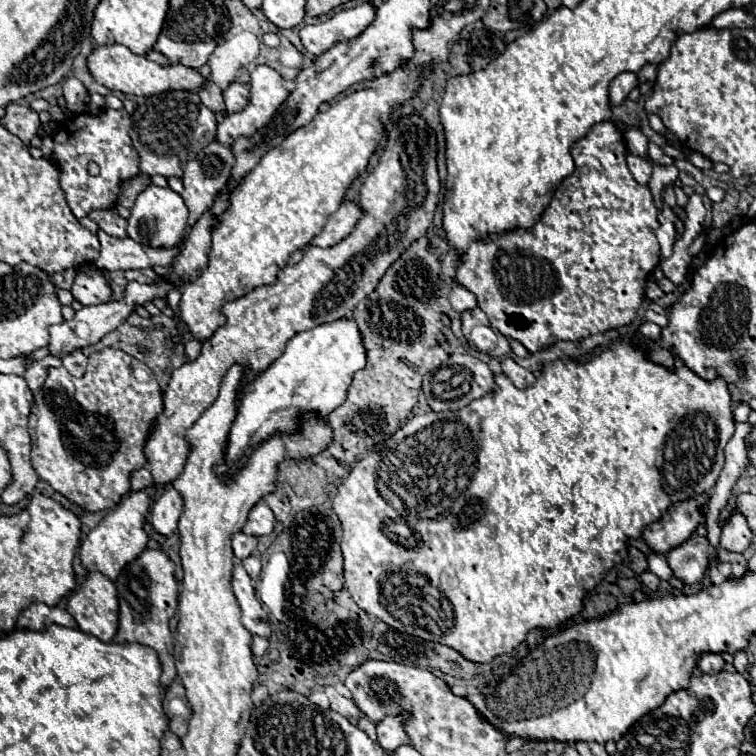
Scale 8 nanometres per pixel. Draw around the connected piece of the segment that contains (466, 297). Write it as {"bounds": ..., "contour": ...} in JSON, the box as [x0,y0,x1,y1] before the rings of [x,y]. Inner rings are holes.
{"bounds":[449,286,477,312],"contour":[[[453,286],[453,288],[451,288],[451,292],[449,292],[449,302],[451,302],[451,306],[453,306],[457,312],[465,312],[465,310],[471,310],[471,308],[477,306],[475,296],[473,296],[469,290],[465,290],[463,286]]]}

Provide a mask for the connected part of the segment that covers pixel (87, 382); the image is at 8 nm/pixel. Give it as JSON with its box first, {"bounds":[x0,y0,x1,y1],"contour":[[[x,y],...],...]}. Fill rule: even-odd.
{"bounds":[29,348,163,512],"contour":[[[105,348],[89,356],[89,366],[81,378],[71,376],[63,366],[51,368],[49,378],[33,396],[29,434],[31,434],[31,462],[41,480],[49,482],[71,504],[101,512],[111,510],[129,492],[129,474],[145,464],[143,444],[151,426],[151,420],[163,410],[163,394],[153,378],[151,368],[133,356]]]}

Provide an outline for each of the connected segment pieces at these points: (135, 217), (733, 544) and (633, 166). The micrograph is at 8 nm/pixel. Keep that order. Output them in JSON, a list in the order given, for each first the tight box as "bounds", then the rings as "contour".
[{"bounds":[127,186,189,248],"contour":[[[147,186],[135,200],[135,206],[131,208],[131,216],[129,216],[129,226],[127,226],[127,234],[145,246],[153,246],[153,248],[169,248],[181,242],[181,238],[187,232],[187,216],[189,210],[183,202],[183,198],[179,194],[175,194],[171,188],[159,188],[159,186]]]},{"bounds":[721,512,751,552],"contour":[[[733,512],[721,526],[721,548],[729,552],[743,552],[751,542],[751,530],[741,512]]]},{"bounds":[627,154,653,184],"contour":[[[627,154],[627,164],[629,164],[629,170],[631,170],[631,174],[635,176],[635,180],[639,184],[647,184],[649,182],[653,166],[649,164],[647,158],[637,156],[637,154]]]}]

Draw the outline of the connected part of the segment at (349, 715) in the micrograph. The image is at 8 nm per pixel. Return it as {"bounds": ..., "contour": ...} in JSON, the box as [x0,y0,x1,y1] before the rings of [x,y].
{"bounds":[323,686,361,724],"contour":[[[323,686],[329,702],[331,702],[331,710],[343,714],[351,724],[357,724],[357,718],[361,714],[361,710],[355,706],[355,702],[351,698],[345,698],[343,694],[339,694],[333,686]]]}

